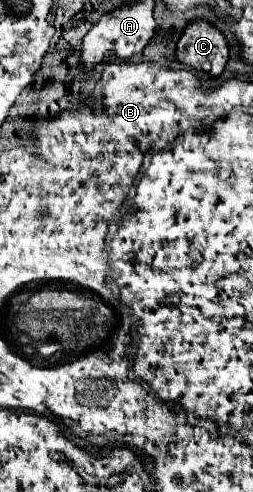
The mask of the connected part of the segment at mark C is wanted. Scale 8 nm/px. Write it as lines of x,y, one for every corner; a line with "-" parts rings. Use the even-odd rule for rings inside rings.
197,19
185,27
175,55
181,63
187,63
197,71
209,71
217,77
227,65
229,45
225,35
213,23

